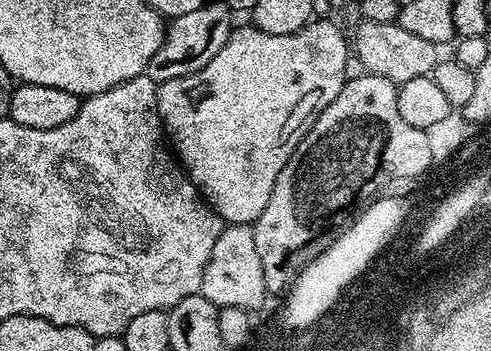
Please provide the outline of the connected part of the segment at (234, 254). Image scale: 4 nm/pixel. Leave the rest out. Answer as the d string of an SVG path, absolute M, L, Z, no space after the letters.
M227 225L212 248L212 256L202 277L201 291L212 305L219 308L244 308L254 312L265 303L268 293L264 284L264 268L260 268L260 255L256 253L253 225Z

